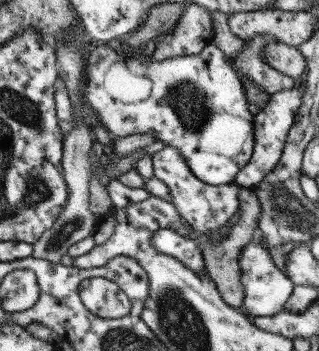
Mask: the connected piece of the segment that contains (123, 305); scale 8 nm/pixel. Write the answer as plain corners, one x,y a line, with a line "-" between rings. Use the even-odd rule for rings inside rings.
85,278
80,281
77,291
83,307
103,319
119,319
130,310
130,303
124,292
105,278

